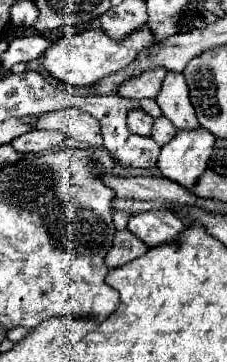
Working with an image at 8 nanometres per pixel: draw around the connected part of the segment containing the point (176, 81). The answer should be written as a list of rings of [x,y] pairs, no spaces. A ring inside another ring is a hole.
[[[167,72],[161,92],[157,94],[157,104],[165,118],[169,118],[177,128],[197,128],[197,118],[189,102],[189,88],[181,72]]]

